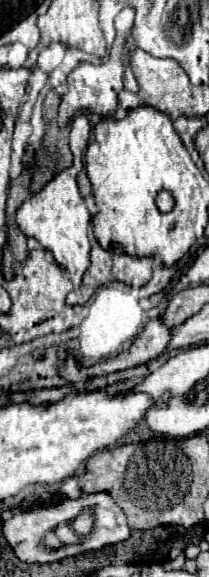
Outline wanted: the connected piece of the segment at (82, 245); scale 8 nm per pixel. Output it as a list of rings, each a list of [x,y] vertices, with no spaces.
[[[85,115],[75,117],[71,123],[71,133],[69,133],[69,147],[75,157],[73,167],[61,171],[57,177],[53,177],[39,193],[35,193],[31,199],[27,199],[19,209],[17,209],[17,225],[27,237],[35,237],[47,251],[53,253],[55,261],[69,271],[73,287],[79,289],[81,277],[89,267],[89,251],[91,251],[91,241],[89,241],[89,227],[91,227],[91,213],[83,203],[83,197],[79,195],[77,189],[77,173],[83,167],[81,159],[87,149],[91,125]]]

